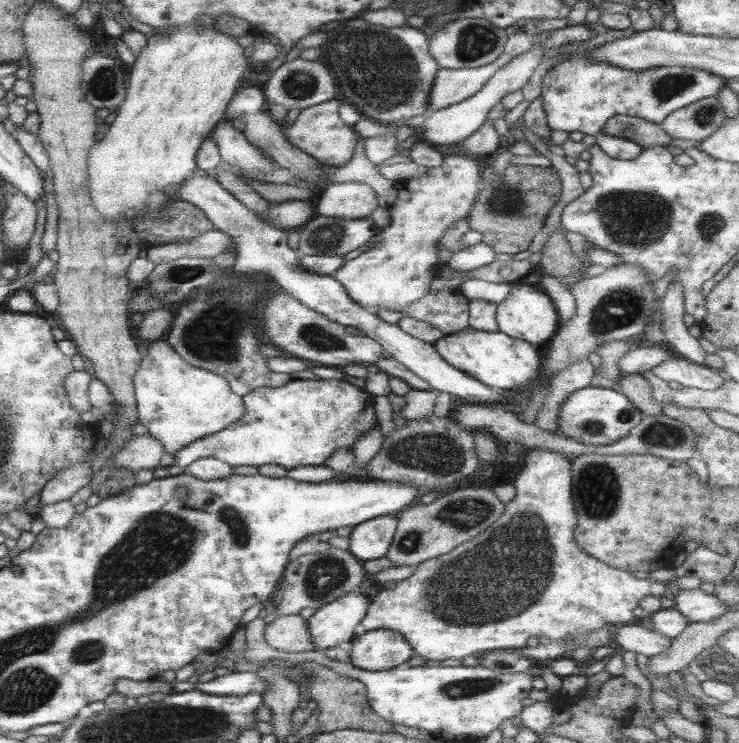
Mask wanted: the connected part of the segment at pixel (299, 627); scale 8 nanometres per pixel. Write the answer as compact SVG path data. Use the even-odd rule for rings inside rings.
M298 614L278 616L264 628L265 642L281 652L309 652L314 650L306 621Z

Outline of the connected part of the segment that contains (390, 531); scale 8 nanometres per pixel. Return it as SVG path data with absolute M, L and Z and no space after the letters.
M391 515L371 518L353 527L347 550L360 561L381 558L387 552L395 530L396 520Z

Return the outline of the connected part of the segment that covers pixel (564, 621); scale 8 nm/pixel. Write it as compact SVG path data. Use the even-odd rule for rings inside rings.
M539 448L527 449L521 471L515 475L513 480L514 498L504 503L503 515L491 524L486 532L477 534L473 539L463 542L452 548L447 554L421 561L418 565L414 565L412 575L402 581L396 582L391 589L382 589L378 592L368 604L368 608L359 621L358 627L354 628L354 636L368 630L387 629L395 631L405 637L409 646L413 649L415 655L425 658L425 660L447 660L447 658L465 658L467 654L477 655L486 653L487 651L505 651L517 650L525 647L525 641L529 640L529 636L539 638L545 636L551 642L559 642L569 637L580 639L583 635L597 630L604 624L630 624L637 623L638 620L631 614L631 610L638 606L640 598L645 596L655 596L660 598L665 590L671 589L675 592L675 588L670 588L666 583L655 582L649 578L636 578L633 573L607 566L591 555L583 552L579 545L575 542L573 531L575 531L575 509L571 500L571 464L569 459L561 454L549 452L549 450L539 450Z

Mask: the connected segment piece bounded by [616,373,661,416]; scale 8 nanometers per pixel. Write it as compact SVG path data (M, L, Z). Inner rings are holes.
M641 373L623 374L616 383L617 391L623 394L642 416L661 415L659 406L651 399L650 382L643 378Z

